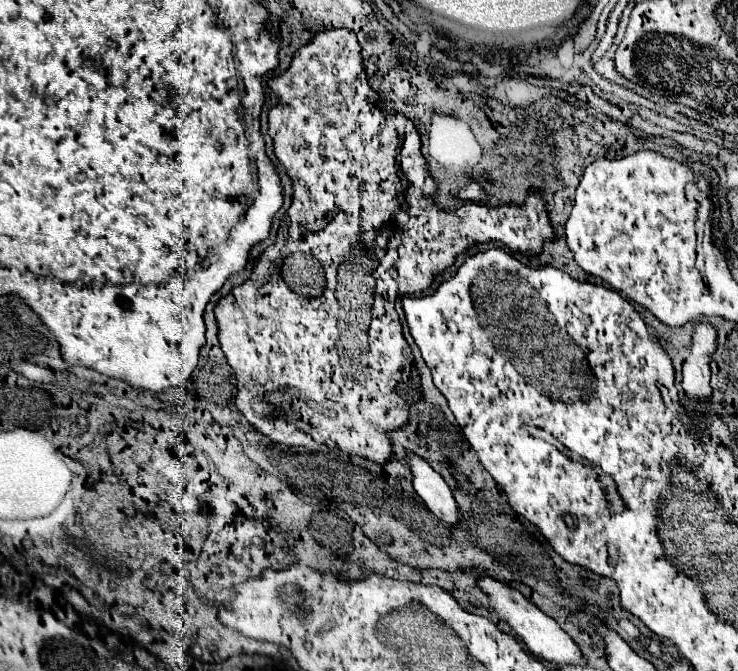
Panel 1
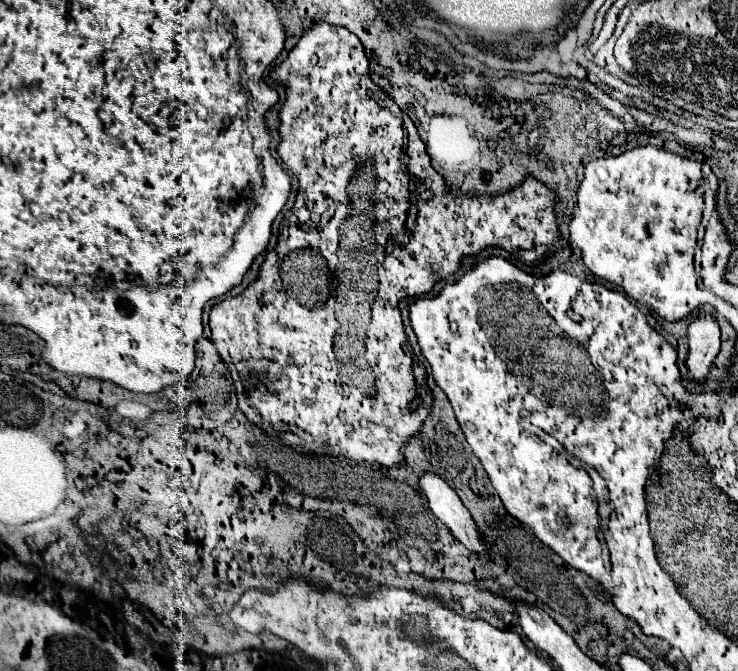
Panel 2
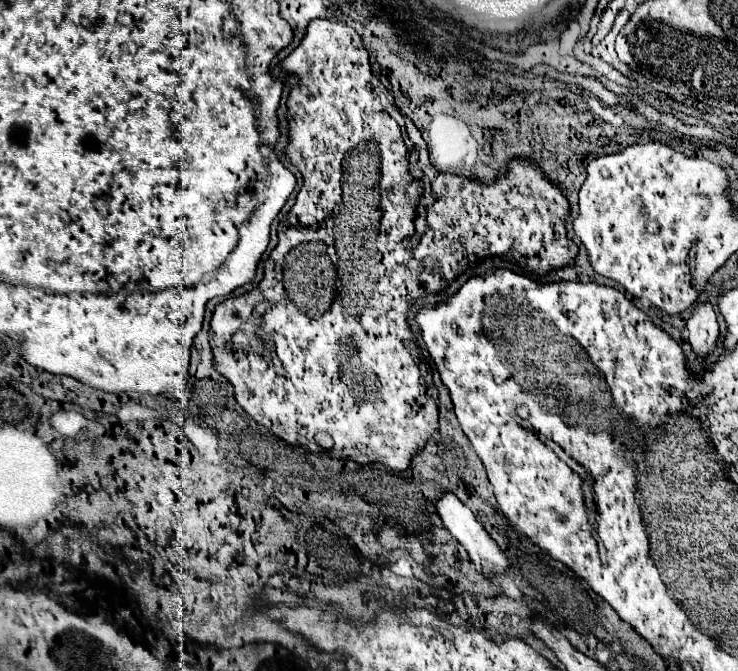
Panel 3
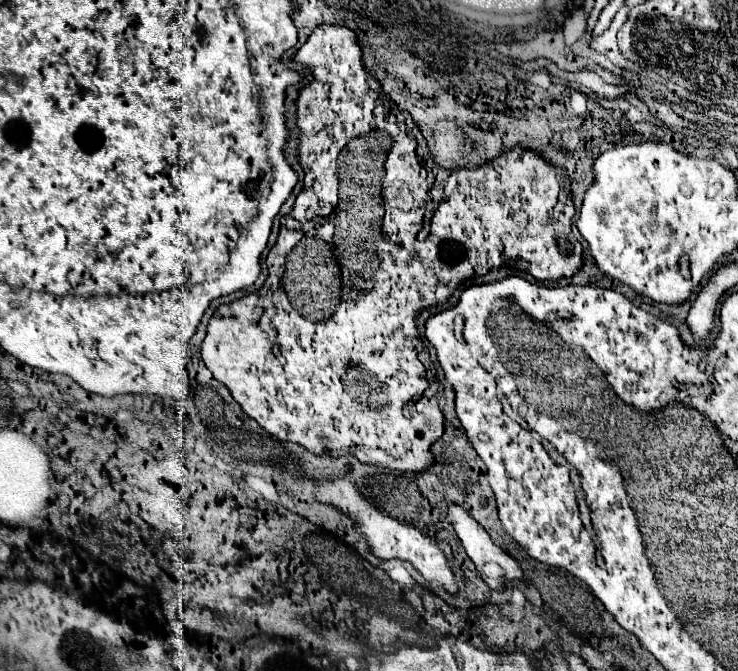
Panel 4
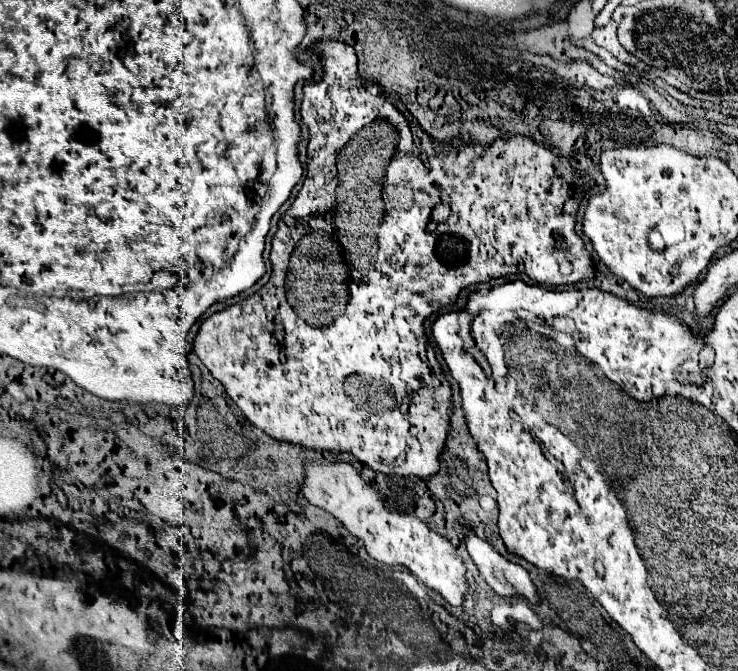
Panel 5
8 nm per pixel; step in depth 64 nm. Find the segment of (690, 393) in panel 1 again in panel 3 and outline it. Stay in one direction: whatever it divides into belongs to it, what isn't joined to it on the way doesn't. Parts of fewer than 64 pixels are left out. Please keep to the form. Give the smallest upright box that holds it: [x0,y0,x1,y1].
[686,302,718,358]

